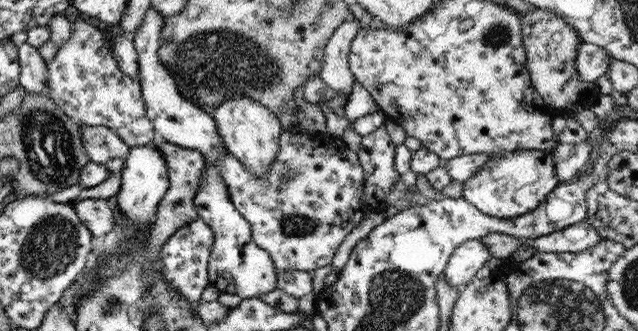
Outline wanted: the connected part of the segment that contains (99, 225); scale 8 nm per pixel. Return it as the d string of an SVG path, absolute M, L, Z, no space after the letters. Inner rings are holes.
M82 199L72 207L92 236L103 235L113 228L113 211L110 211L106 199Z

